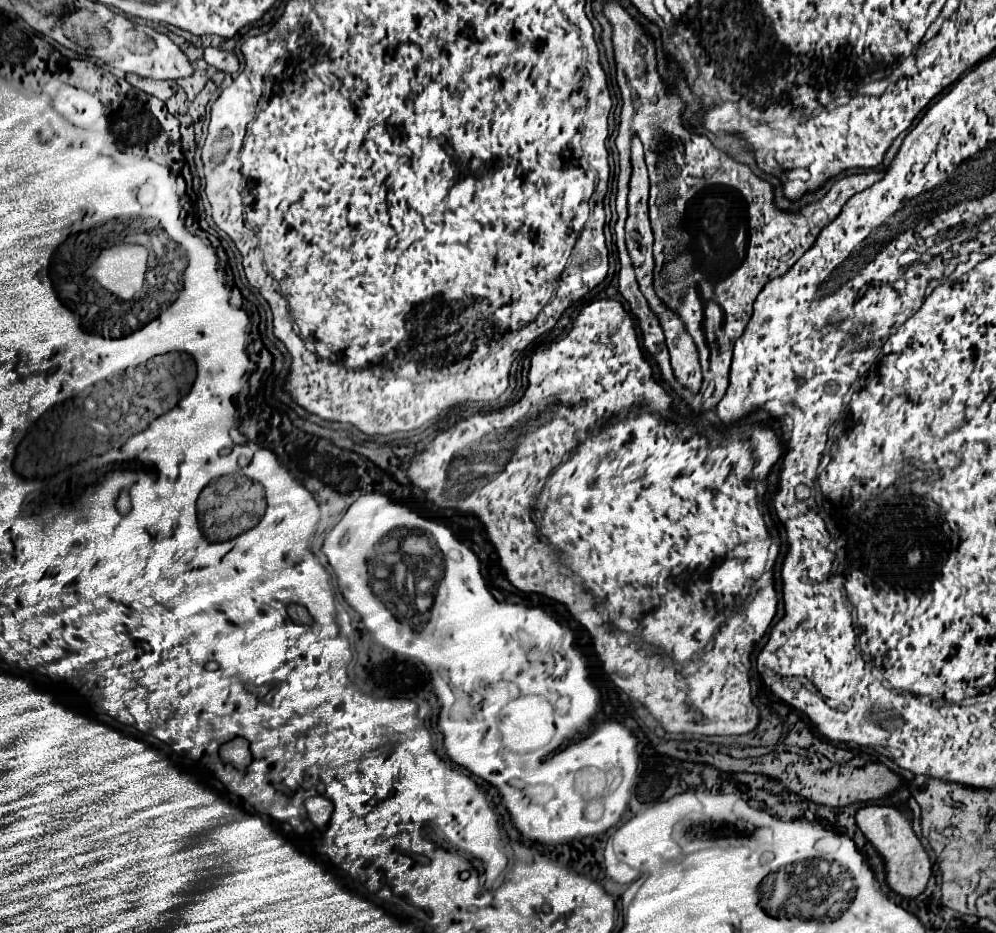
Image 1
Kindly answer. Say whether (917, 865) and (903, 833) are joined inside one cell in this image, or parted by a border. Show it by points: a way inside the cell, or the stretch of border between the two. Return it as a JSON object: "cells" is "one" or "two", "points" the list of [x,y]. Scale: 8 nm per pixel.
{"cells":"one","points":[[901,853]]}

